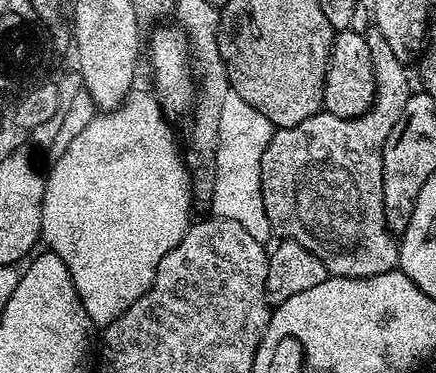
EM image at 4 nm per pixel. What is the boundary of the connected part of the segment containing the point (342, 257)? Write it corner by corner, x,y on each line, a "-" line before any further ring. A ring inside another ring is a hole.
377,28
371,29
366,34
366,42
370,45
372,52
372,68
374,69
374,104
370,108
369,114
362,114
358,118
337,118
325,112
319,112
308,116
308,120
300,120
292,128
275,129
272,140
268,140
268,148
264,148
264,156
260,164
260,184
262,185
262,195
264,196
264,212
268,212
271,231
279,239
287,242
300,244
312,252
326,266
327,275
336,278
371,278
377,274
383,274
398,266
398,248
399,243
395,235
390,233
386,227
386,217
384,216
384,204
382,203
382,149
386,143
388,132
396,125
396,120
400,120
400,112
404,112
404,104
408,104
412,87
410,87
410,78
406,75
403,59
400,59
392,52
388,45
388,40

